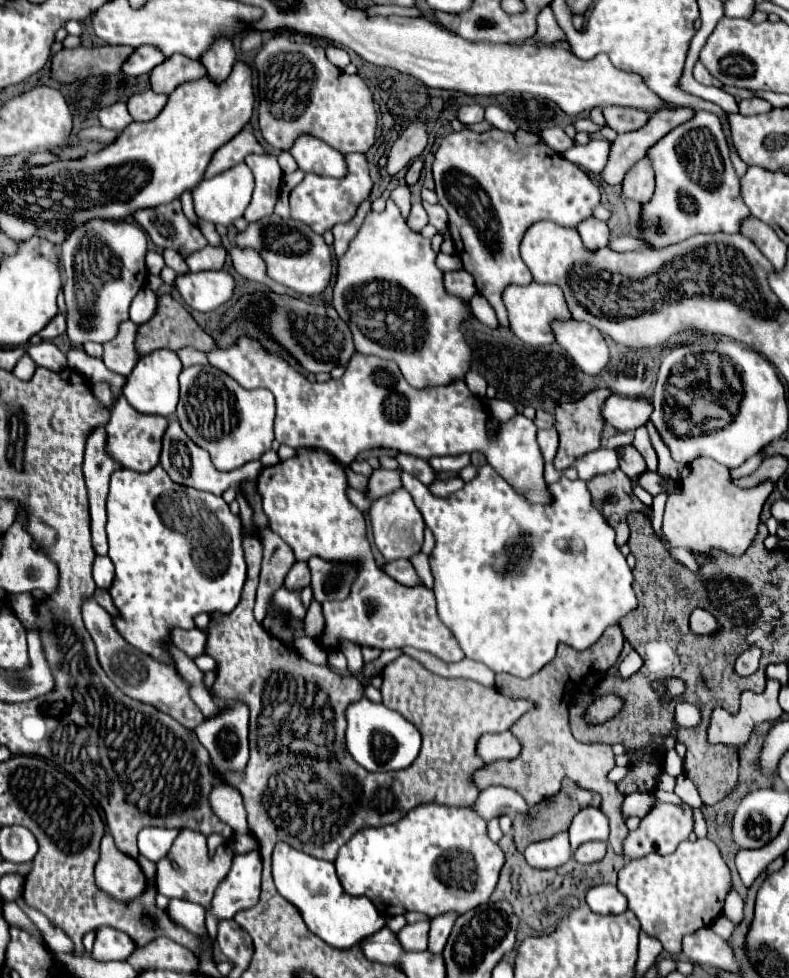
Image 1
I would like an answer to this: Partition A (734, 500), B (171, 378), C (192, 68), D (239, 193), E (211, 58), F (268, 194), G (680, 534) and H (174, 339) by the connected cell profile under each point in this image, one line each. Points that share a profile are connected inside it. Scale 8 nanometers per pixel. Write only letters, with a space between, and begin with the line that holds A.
A G
B
C
D
E
F
H

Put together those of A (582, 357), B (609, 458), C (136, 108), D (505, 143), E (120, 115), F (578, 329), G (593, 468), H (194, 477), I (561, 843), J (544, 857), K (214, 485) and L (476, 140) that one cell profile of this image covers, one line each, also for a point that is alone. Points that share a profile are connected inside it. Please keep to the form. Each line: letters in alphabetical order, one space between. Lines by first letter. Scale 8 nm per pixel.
A F
B G
C
D L
E
H K
I J

